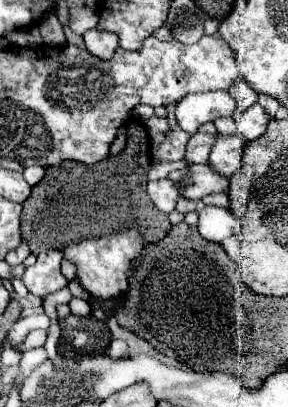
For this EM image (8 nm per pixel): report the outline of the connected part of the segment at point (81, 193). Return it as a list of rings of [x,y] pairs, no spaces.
[[[132,120],[128,124],[128,146],[116,158],[106,158],[92,166],[82,162],[62,162],[60,166],[48,168],[44,180],[32,188],[32,194],[24,202],[20,218],[22,238],[28,242],[30,252],[38,256],[40,250],[48,248],[64,250],[68,244],[74,242],[116,234],[120,230],[134,226],[134,222],[140,228],[146,242],[162,240],[172,224],[168,222],[168,216],[160,212],[146,194],[148,166],[150,166],[148,132],[140,120]]]

